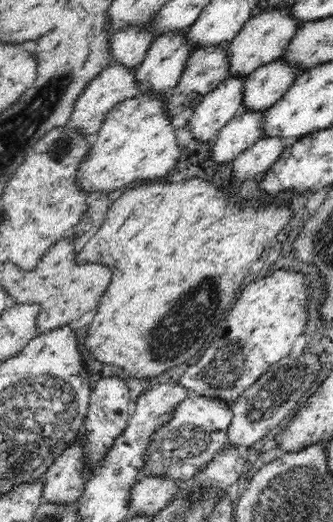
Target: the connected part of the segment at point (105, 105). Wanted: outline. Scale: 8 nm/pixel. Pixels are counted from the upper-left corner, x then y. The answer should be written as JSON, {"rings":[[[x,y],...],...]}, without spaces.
{"rings":[[[122,63],[104,67],[104,70],[90,80],[86,88],[78,95],[69,118],[70,127],[82,129],[84,133],[88,134],[97,133],[106,118],[107,112],[110,112],[114,106],[125,98],[140,93],[140,83],[134,77],[134,72],[135,67],[128,67]]]}

